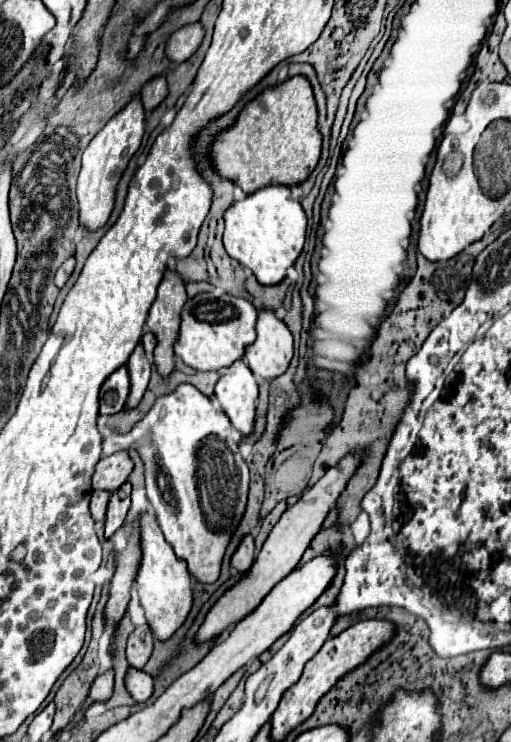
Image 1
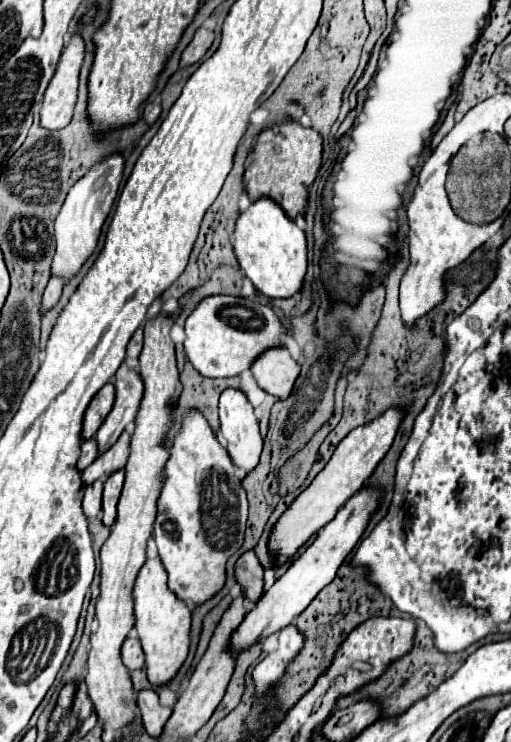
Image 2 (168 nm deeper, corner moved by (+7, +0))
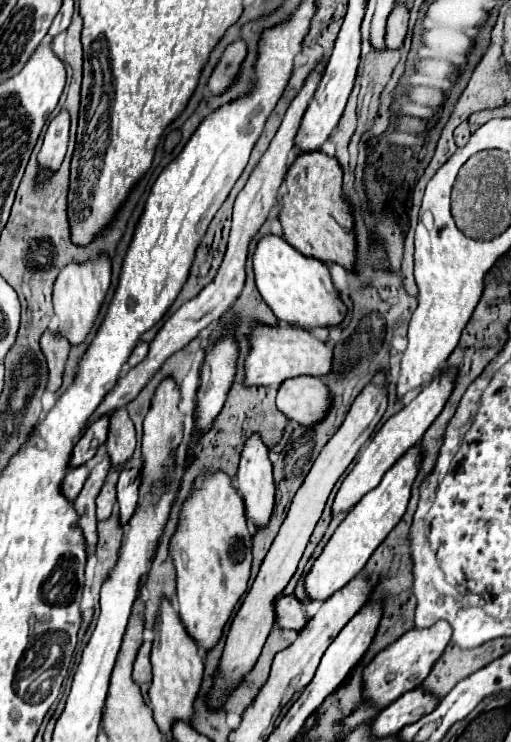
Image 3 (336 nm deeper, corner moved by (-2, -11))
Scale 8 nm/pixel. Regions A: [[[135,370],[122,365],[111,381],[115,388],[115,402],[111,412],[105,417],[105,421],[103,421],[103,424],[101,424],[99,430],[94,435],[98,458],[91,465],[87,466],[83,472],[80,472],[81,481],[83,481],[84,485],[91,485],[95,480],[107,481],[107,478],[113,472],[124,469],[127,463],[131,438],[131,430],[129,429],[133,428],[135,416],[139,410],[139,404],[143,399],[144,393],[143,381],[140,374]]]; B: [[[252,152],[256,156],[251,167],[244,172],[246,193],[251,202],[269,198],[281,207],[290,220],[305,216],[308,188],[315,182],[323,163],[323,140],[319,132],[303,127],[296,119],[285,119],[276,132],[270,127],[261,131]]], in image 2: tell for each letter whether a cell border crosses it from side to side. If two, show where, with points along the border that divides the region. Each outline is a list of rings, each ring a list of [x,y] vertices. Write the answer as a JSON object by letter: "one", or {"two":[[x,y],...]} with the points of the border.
{"A":{"two":[[128,429],[113,443],[98,456]]},"B":"one"}

